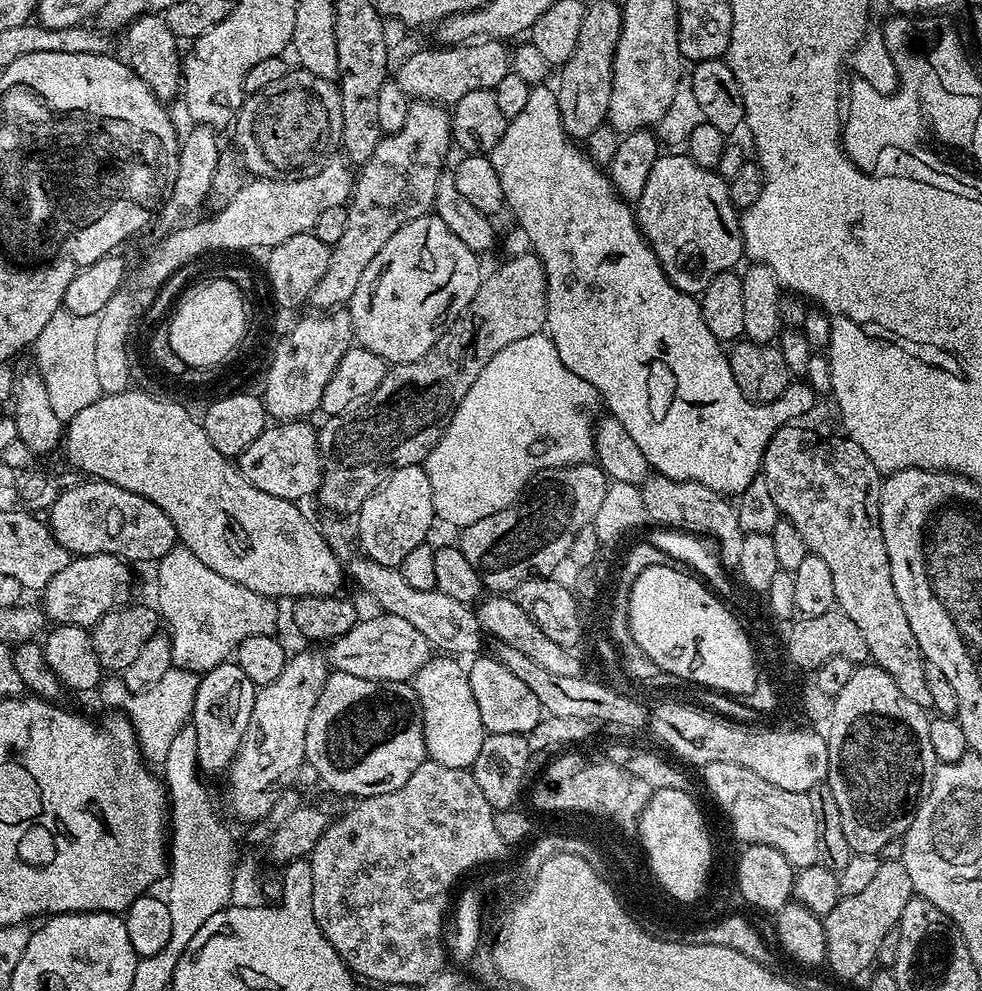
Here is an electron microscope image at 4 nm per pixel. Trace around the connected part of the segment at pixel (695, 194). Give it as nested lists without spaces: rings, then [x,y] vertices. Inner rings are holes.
[[[686,154],[657,156],[654,166],[650,166],[650,176],[646,178],[646,186],[642,189],[642,198],[634,202],[634,211],[640,233],[654,250],[666,278],[670,278],[678,290],[702,294],[713,278],[723,272],[733,271],[737,267],[735,264],[745,259],[740,229],[741,213],[732,205],[728,181],[719,171],[698,166],[698,162]]]

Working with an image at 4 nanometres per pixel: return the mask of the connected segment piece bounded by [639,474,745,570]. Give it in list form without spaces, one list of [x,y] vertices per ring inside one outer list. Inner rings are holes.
[[[659,474],[649,475],[639,485],[647,519],[661,528],[679,528],[701,538],[711,538],[718,549],[720,564],[725,570],[735,570],[742,551],[744,530],[739,525],[739,514],[729,497],[689,480],[671,480]]]

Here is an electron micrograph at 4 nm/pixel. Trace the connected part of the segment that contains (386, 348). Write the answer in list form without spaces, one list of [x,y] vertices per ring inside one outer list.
[[[435,214],[414,218],[414,222],[406,222],[406,226],[399,228],[394,234],[394,238],[390,238],[390,242],[386,242],[386,246],[382,246],[382,250],[378,250],[378,254],[374,254],[370,266],[366,266],[366,271],[362,273],[362,279],[358,281],[358,287],[355,288],[354,294],[348,299],[346,309],[352,319],[355,343],[361,348],[370,350],[370,354],[378,354],[378,358],[382,358],[384,363],[389,366],[418,362],[418,358],[422,358],[422,354],[426,354],[426,350],[430,350],[434,346],[434,342],[438,342],[438,338],[449,323],[460,316],[462,310],[466,310],[466,306],[470,306],[470,298],[474,298],[474,294],[478,294],[478,286],[482,279],[480,260],[481,257],[472,252],[470,246],[466,246],[466,242],[462,242],[462,238],[458,238],[458,234],[454,234],[454,230],[450,230],[450,226],[446,226],[446,222],[442,222],[442,218],[438,218]]]

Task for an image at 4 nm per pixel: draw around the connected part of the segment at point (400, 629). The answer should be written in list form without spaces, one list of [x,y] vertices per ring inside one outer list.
[[[385,612],[362,618],[339,638],[327,645],[329,665],[337,672],[354,674],[354,678],[366,678],[370,682],[408,682],[433,655],[434,648],[422,636],[417,627],[403,618]]]

